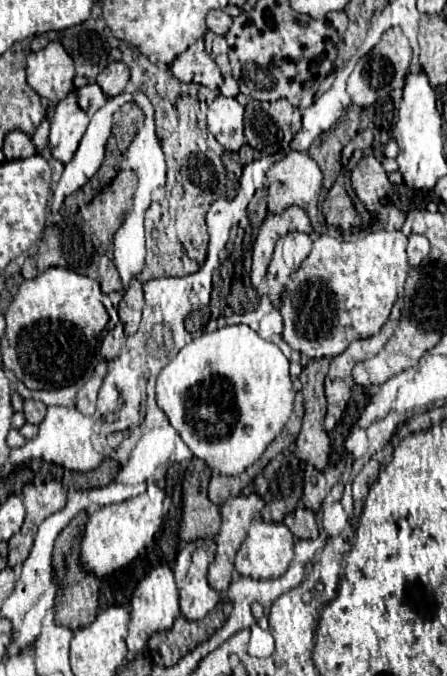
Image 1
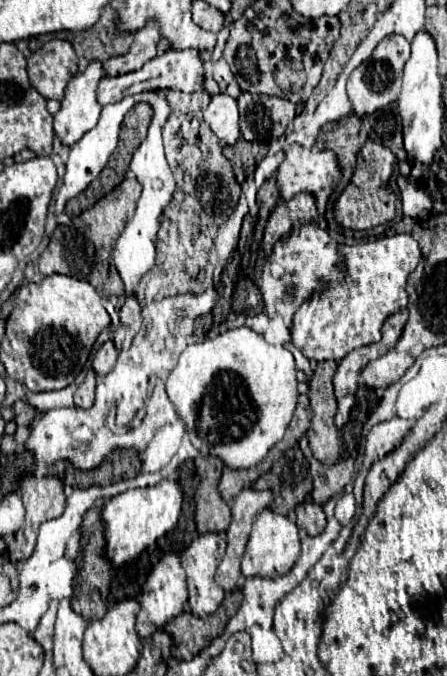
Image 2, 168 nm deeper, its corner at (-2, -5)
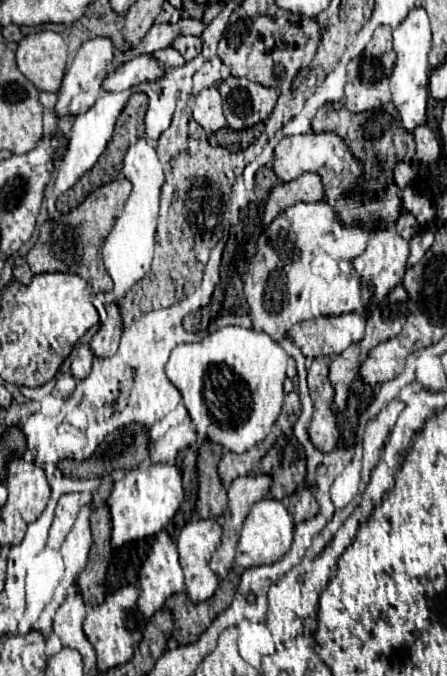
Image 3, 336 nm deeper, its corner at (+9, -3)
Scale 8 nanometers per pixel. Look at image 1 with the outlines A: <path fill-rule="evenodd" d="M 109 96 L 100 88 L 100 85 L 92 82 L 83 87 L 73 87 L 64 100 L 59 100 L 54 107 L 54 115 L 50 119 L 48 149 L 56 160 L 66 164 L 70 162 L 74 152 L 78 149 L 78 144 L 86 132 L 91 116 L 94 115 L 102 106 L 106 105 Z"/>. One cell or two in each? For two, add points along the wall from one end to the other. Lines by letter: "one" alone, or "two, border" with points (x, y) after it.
A: two, border (77, 87), (77, 103), (90, 116)

